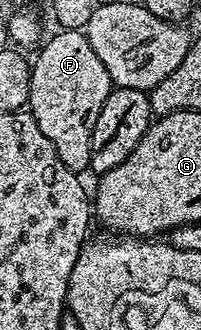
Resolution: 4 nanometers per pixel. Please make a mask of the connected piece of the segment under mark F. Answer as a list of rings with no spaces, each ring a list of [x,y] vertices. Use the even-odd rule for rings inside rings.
[[[60,29],[39,46],[36,61],[31,62],[32,78],[27,108],[42,127],[42,135],[54,143],[58,159],[77,175],[83,174],[90,163],[94,123],[102,111],[102,103],[113,91],[114,84],[106,67],[94,53],[84,31]]]

